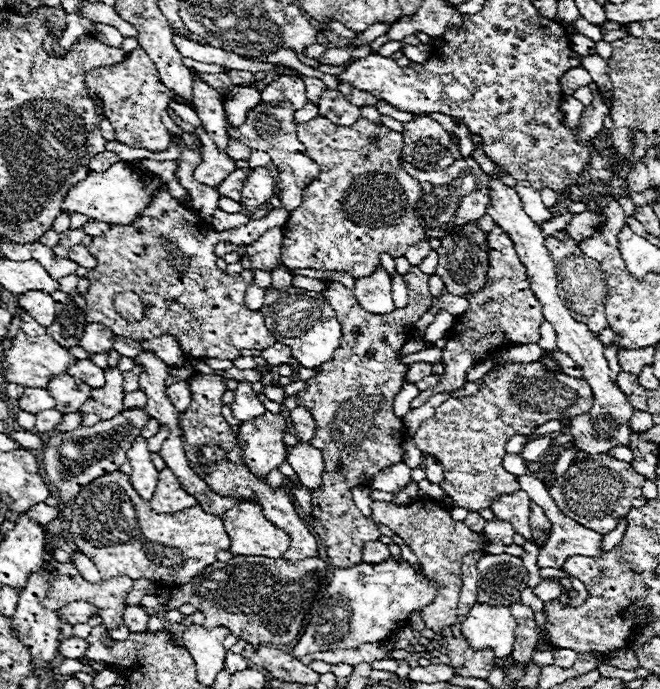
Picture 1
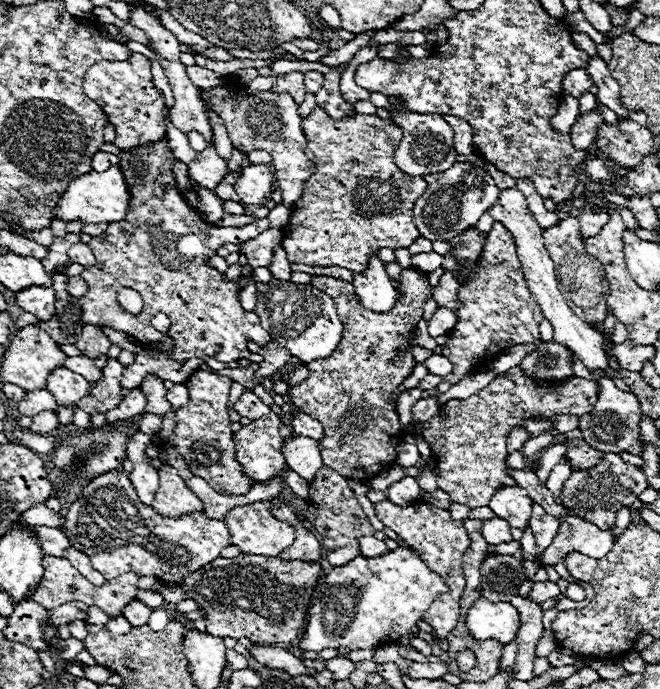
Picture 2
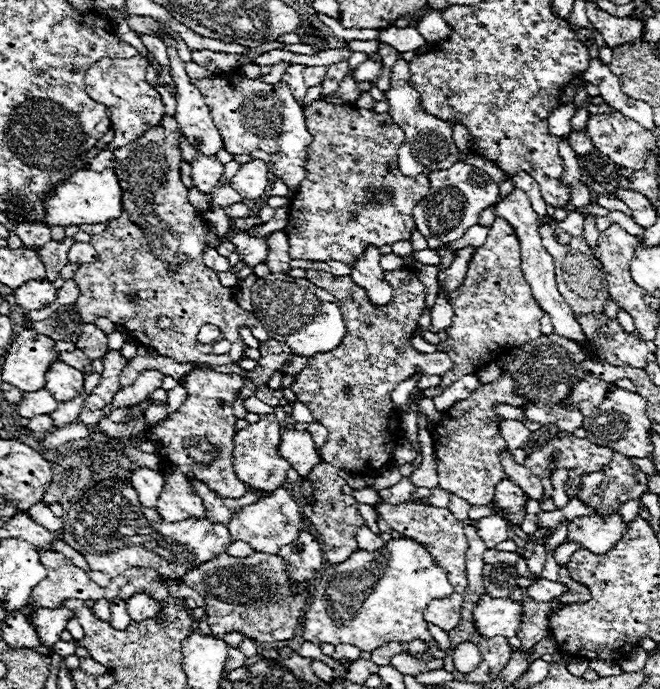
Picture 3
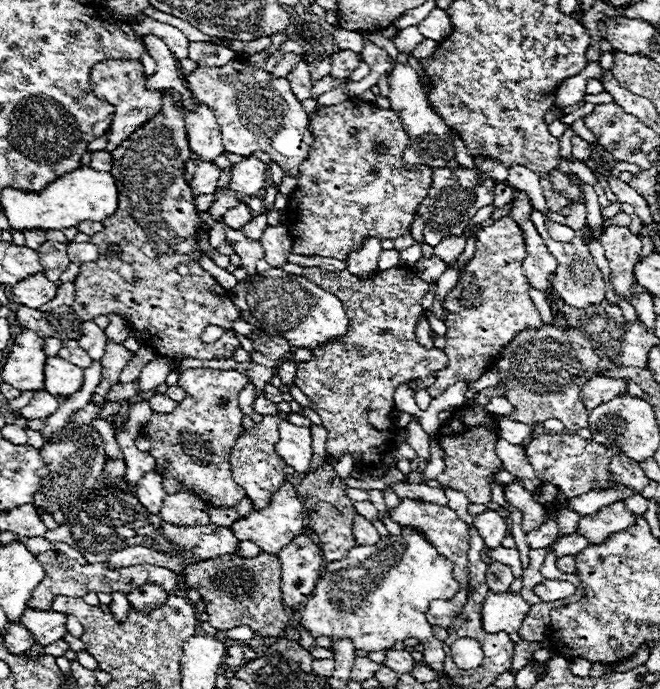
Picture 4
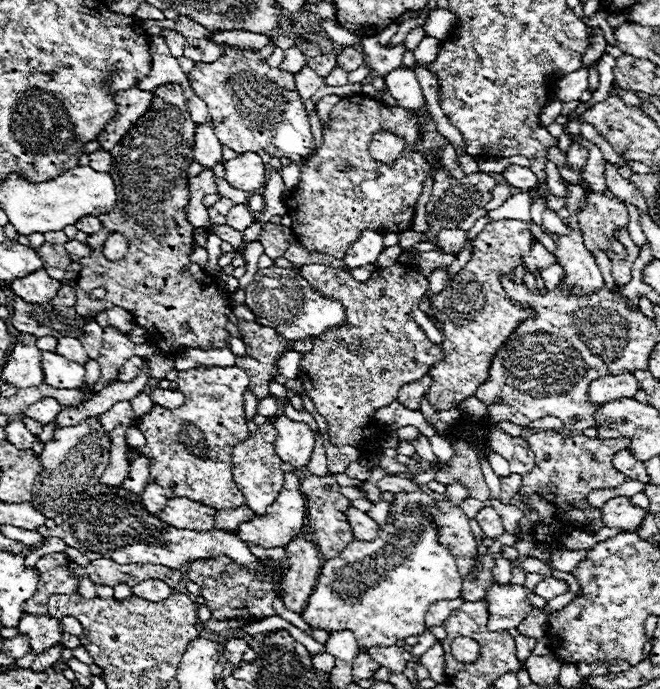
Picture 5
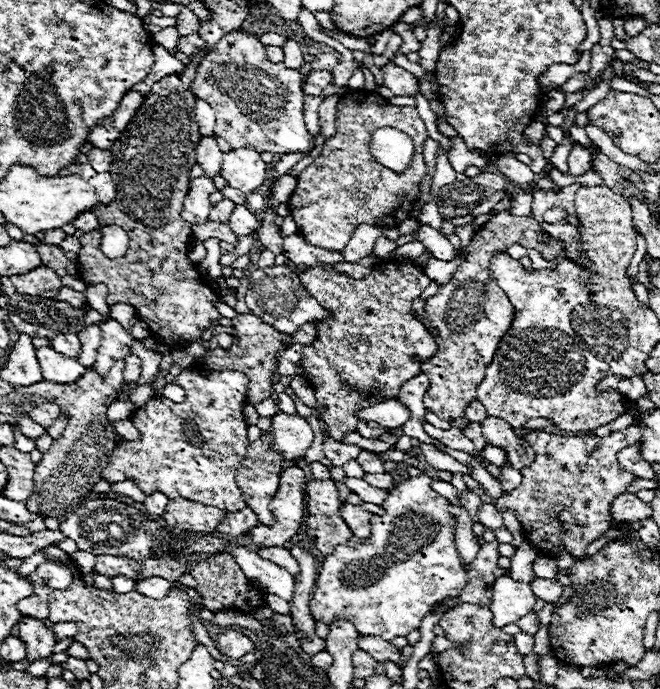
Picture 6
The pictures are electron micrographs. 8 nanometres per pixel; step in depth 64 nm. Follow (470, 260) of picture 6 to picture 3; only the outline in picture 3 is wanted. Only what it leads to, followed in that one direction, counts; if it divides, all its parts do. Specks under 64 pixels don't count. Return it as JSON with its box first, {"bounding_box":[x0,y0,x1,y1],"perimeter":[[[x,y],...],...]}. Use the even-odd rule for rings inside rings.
{"bounding_box":[424,218,542,398],"perimeter":[[[496,218],[490,226],[486,242],[476,248],[462,286],[450,294],[450,304],[454,306],[454,322],[446,330],[448,340],[444,342],[444,352],[454,362],[454,368],[442,376],[442,382],[436,388],[424,390],[426,398],[438,396],[442,388],[454,384],[466,374],[474,374],[480,366],[490,364],[508,348],[522,346],[540,336],[542,310],[522,276],[520,244],[506,220]]]}

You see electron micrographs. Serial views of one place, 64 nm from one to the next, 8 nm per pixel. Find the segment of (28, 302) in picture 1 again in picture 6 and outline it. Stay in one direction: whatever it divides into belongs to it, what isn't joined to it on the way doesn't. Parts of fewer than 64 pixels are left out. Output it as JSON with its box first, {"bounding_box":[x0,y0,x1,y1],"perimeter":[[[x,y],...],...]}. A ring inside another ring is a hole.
{"bounding_box":[10,266,62,298],"perimeter":[[[46,266],[34,268],[34,272],[26,272],[26,276],[12,276],[10,280],[14,282],[16,292],[40,298],[54,298],[62,288],[60,278]]]}

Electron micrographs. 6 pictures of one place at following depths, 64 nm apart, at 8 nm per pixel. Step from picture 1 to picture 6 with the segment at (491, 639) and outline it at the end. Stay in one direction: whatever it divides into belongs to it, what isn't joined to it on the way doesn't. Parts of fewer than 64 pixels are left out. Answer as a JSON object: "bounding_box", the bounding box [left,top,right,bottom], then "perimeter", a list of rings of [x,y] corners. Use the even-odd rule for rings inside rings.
{"bounding_box":[492,576,536,628],"perimeter":[[[510,576],[496,578],[492,586],[492,624],[496,628],[502,628],[506,624],[514,624],[528,612],[532,612],[532,606],[536,602],[536,596],[530,590],[530,584],[516,582]]]}

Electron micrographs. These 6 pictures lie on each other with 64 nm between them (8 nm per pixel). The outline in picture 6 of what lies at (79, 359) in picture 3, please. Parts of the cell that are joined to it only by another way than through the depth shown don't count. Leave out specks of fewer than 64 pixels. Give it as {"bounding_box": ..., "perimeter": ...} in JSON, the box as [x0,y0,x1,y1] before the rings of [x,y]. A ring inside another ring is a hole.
{"bounding_box":[52,334,82,358],"perimeter":[[[58,334],[56,338],[52,338],[52,348],[70,358],[78,358],[82,352],[80,340],[76,334]]]}

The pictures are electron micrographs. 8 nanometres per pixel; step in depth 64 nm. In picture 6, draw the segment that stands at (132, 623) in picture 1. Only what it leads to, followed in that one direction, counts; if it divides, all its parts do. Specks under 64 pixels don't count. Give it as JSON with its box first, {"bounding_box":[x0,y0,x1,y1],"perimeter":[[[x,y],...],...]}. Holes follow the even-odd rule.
{"bounding_box":[134,576,172,600],"perimeter":[[[158,576],[140,580],[140,582],[136,582],[136,586],[134,586],[136,592],[140,592],[140,594],[144,594],[144,596],[148,596],[148,598],[154,598],[154,600],[164,598],[170,588],[172,588],[172,586],[170,586],[166,580],[158,578]]]}

